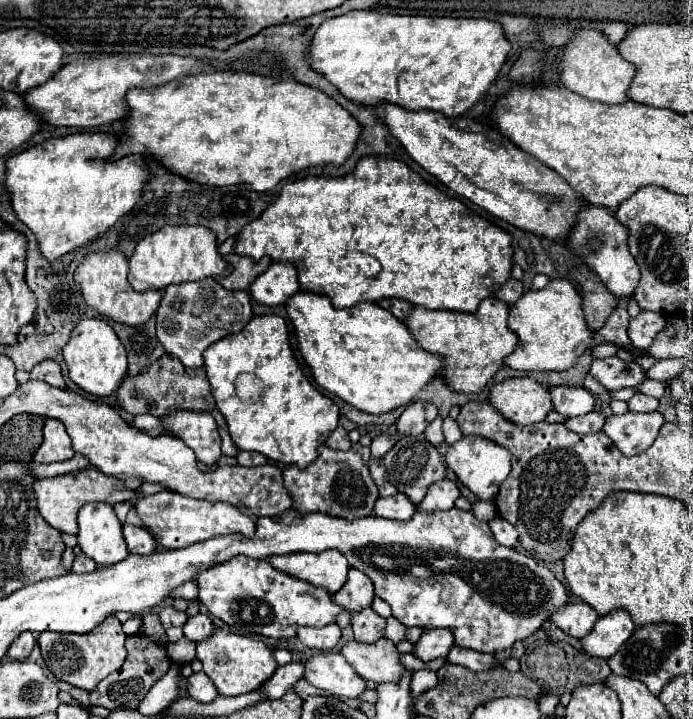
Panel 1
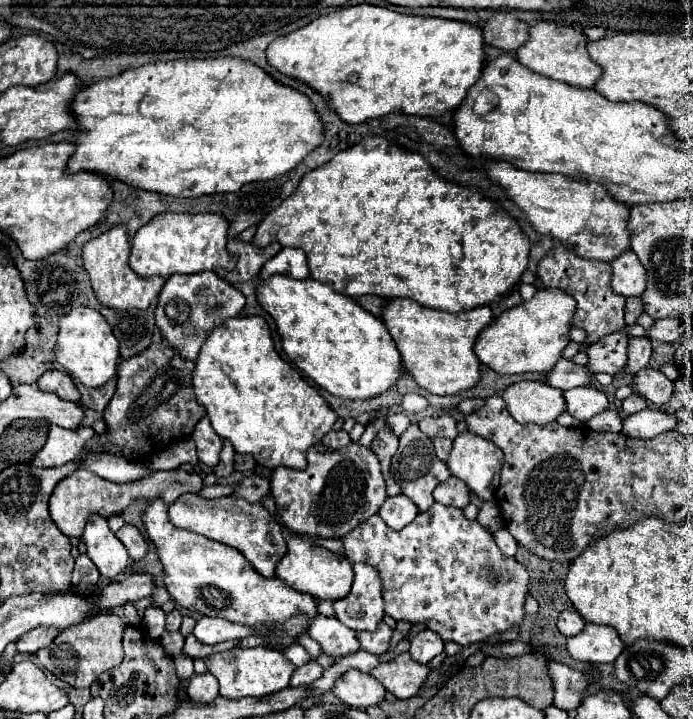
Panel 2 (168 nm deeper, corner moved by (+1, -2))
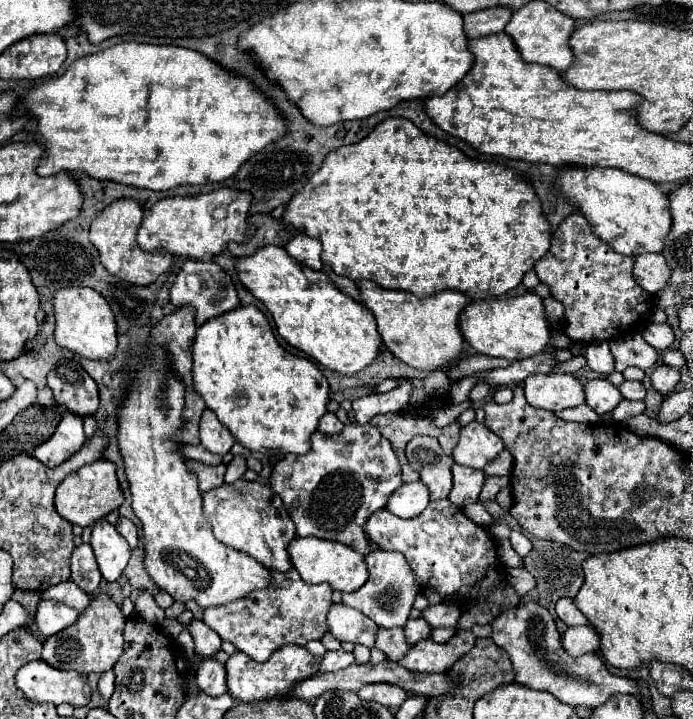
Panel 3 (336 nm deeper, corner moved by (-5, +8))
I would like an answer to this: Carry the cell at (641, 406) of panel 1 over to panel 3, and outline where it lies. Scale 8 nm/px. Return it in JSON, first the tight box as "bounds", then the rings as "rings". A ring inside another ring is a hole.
{"bounds":[619,380,645,400],"rings":[[[625,380],[619,386],[619,390],[621,390],[623,398],[627,398],[627,400],[643,400],[645,398],[645,388],[643,388],[641,382],[629,382],[629,380]]]}

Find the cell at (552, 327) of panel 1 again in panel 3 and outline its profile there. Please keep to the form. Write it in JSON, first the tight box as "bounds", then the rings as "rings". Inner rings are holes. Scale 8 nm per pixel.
{"bounds":[459,292,551,358],"rings":[[[535,292],[503,300],[475,300],[461,312],[459,322],[465,342],[471,344],[479,354],[493,358],[531,358],[551,342],[551,324],[545,314],[543,298]]]}

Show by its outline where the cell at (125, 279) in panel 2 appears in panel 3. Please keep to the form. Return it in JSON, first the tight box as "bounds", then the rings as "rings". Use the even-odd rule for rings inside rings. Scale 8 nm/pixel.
{"bounds":[89,198,173,286],"rings":[[[123,198],[123,200],[115,200],[113,204],[107,206],[107,210],[103,210],[95,222],[91,224],[91,232],[89,238],[95,246],[95,250],[101,256],[103,266],[107,268],[109,274],[119,276],[121,280],[133,284],[133,286],[149,286],[153,284],[163,272],[169,270],[173,256],[169,254],[147,254],[139,248],[137,244],[137,230],[143,218],[143,210],[139,204],[135,204],[135,200],[131,198]]]}

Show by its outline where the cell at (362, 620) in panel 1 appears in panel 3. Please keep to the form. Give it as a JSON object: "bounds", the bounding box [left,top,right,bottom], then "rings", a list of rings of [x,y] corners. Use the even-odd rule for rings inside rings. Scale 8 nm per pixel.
{"bounds":[375,628,409,662],"rings":[[[379,628],[375,634],[375,646],[387,654],[389,660],[397,662],[399,658],[405,656],[409,650],[405,638],[403,638],[403,628]]]}

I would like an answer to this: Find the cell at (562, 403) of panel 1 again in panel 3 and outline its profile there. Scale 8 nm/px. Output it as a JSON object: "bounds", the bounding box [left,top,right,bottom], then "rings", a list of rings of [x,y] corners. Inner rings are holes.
{"bounds":[585,380,623,414],"rings":[[[589,380],[585,384],[585,402],[591,406],[597,414],[607,414],[611,412],[619,402],[623,400],[621,392],[617,386],[613,386],[609,380]]]}

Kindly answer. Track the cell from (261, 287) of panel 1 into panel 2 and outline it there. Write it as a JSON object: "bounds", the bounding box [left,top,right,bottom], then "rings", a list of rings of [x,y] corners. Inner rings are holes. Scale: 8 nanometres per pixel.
{"bounds":[261,248,309,280],"rings":[[[283,248],[261,270],[261,278],[269,278],[273,274],[285,274],[289,278],[305,280],[309,276],[307,254],[299,248]]]}

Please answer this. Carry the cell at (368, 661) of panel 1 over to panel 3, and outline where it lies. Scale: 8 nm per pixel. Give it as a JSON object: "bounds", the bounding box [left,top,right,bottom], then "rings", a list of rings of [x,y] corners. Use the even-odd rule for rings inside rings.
{"bounds":[397,632,475,674],"rings":[[[457,632],[447,644],[433,640],[417,642],[397,664],[419,674],[445,674],[461,656],[475,646],[473,632]]]}

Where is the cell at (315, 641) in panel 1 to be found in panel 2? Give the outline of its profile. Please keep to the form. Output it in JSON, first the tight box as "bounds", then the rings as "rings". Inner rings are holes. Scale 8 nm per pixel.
{"bounds":[309,614,359,656],"rings":[[[319,614],[311,622],[309,636],[321,644],[325,654],[331,656],[347,656],[359,650],[357,632],[341,624],[337,618],[327,618]]]}

